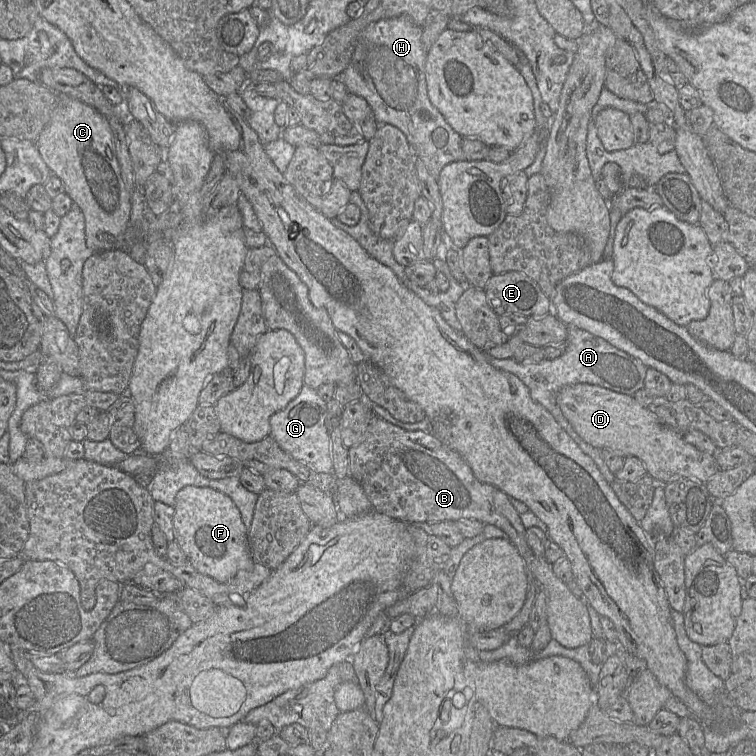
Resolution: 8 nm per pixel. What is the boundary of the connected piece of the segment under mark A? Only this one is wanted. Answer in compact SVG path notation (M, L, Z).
M567 325L567 331L567 348L558 358L553 360L544 359L539 363L533 364L518 363L512 358L490 359L490 363L496 369L514 374L527 386L532 399L552 414L558 424L577 443L579 448L594 461L604 479L611 485L615 480L615 476L605 463L601 450L586 443L574 431L557 404L557 395L567 385L587 383L633 396L634 393L644 387L644 379L648 367L639 359L612 346L606 340L590 332L569 325Z

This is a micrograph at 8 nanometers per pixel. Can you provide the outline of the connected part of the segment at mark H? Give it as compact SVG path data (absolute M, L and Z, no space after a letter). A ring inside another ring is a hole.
M408 16L381 19L371 23L359 35L348 66L335 79L344 83L348 93L361 96L368 102L379 124L391 124L400 129L415 155L438 180L445 165L455 161L465 161L466 157L462 150L463 136L448 124L429 99L425 77L427 52L423 48L422 33L423 27L415 25Z

